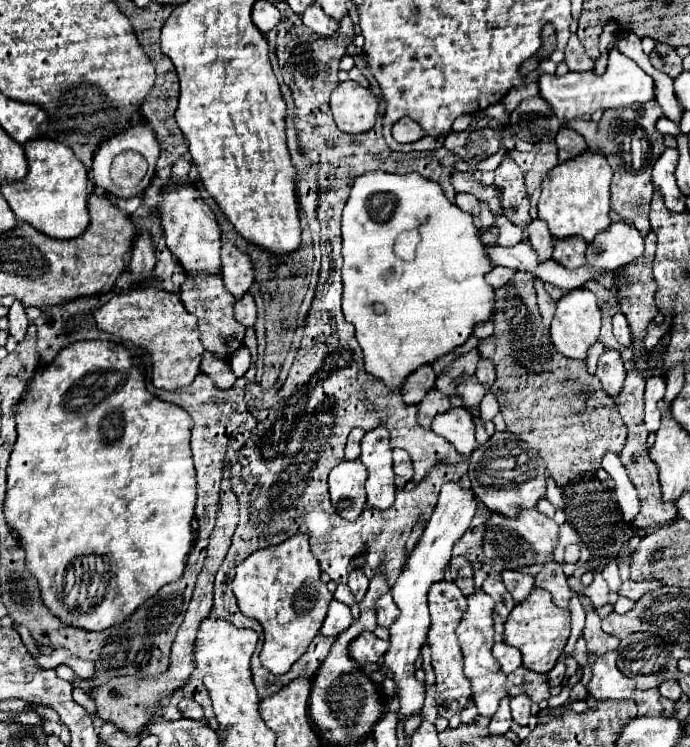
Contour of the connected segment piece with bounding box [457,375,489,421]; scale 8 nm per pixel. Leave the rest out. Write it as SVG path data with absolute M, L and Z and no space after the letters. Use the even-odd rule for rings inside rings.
M475 375L467 377L463 383L457 385L457 397L463 399L463 405L469 411L469 415L473 417L473 421L479 419L479 403L487 393L489 393L489 387L479 383Z

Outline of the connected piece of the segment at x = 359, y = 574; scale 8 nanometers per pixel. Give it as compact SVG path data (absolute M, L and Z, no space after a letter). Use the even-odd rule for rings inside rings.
M351 569L347 585L349 585L349 589L353 591L353 595L355 595L355 601L361 601L361 599L363 599L363 595L367 593L369 579L365 577L365 573L363 573L361 569Z

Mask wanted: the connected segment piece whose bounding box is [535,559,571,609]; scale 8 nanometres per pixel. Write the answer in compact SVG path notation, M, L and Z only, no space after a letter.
M549 559L541 571L535 575L535 587L541 587L541 589L547 589L551 595L553 595L553 601L561 607L561 609L567 609L569 605L569 585L567 585L567 577L563 573L563 567Z

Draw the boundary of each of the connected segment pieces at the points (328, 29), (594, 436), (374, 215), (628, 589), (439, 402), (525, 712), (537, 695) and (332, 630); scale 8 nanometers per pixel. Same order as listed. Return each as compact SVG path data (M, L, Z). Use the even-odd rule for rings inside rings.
M309 5L309 9L305 9L305 13L301 15L301 19L303 19L303 23L309 27L309 29L313 29L315 33L319 33L319 35L323 35L323 37L329 37L329 35L333 35L335 31L337 31L337 27L339 27L339 23L337 21L333 21L333 17L329 17L319 5Z
M515 271L513 281L509 281L509 285L495 289L495 313L493 313L495 331L491 337L479 339L479 353L481 357L487 357L495 363L497 379L491 387L491 393L497 397L501 405L501 415L507 423L507 431L511 431L529 447L539 451L539 457L547 465L549 475L561 487L567 485L569 481L575 481L581 475L583 477L593 475L599 469L605 451L619 453L625 445L627 427L623 425L619 413L615 411L613 399L601 389L599 379L587 373L585 363L561 357L561 353L557 353L555 347L551 345L551 339L541 323L533 283L535 279L529 277L529 273Z
M371 171L365 173L361 177L355 179L353 187L351 187L351 195L347 199L347 205L343 209L343 225L341 225L341 233L343 233L343 315L345 319L355 327L355 337L363 349L363 357L365 357L365 369L367 373L371 373L373 377L385 381L385 385L389 389L399 389L401 383L405 381L405 377L409 373L413 373L419 365L423 363L433 363L433 359L437 359L439 355L449 353L451 349L455 349L457 345L463 345L467 341L467 337L471 335L471 327L475 323L487 321L493 313L493 287L485 281L485 273L489 273L493 269L493 265L489 265L489 259L485 255L485 245L477 239L477 227L473 223L473 217L465 211L461 211L457 205L453 205L441 191L441 187L437 183L433 183L431 179L421 177L419 173L409 173L409 175L395 175L395 173L385 173L385 171ZM403 231L417 231L421 241L419 241L419 251L415 251L415 257L411 261L401 259L395 253L395 243L397 237ZM379 303L381 307L375 309L373 305Z
M629 579L629 581L625 581L625 583L621 585L619 595L625 595L625 597L629 597L631 601L637 601L645 591L657 589L659 585L661 585L661 581L633 581L633 579Z
M431 389L429 393L425 393L425 397L421 399L421 403L417 405L417 421L429 429L431 425L431 419L437 415L437 413L443 413L451 407L447 395L443 395L441 391L437 389Z
M521 695L521 697L511 697L513 721L519 723L519 725L527 725L527 723L529 723L529 707L531 707L529 697L525 697L525 695Z
M519 667L519 669L515 669L513 673L507 675L507 691L509 691L509 695L525 693L525 695L529 695L535 703L547 701L547 699L549 699L547 675L533 673L533 671L525 669L525 667Z
M333 599L329 603L329 613L325 617L325 625L321 627L321 635L325 635L325 637L337 637L351 623L353 623L353 617L351 617L349 607L345 603Z

